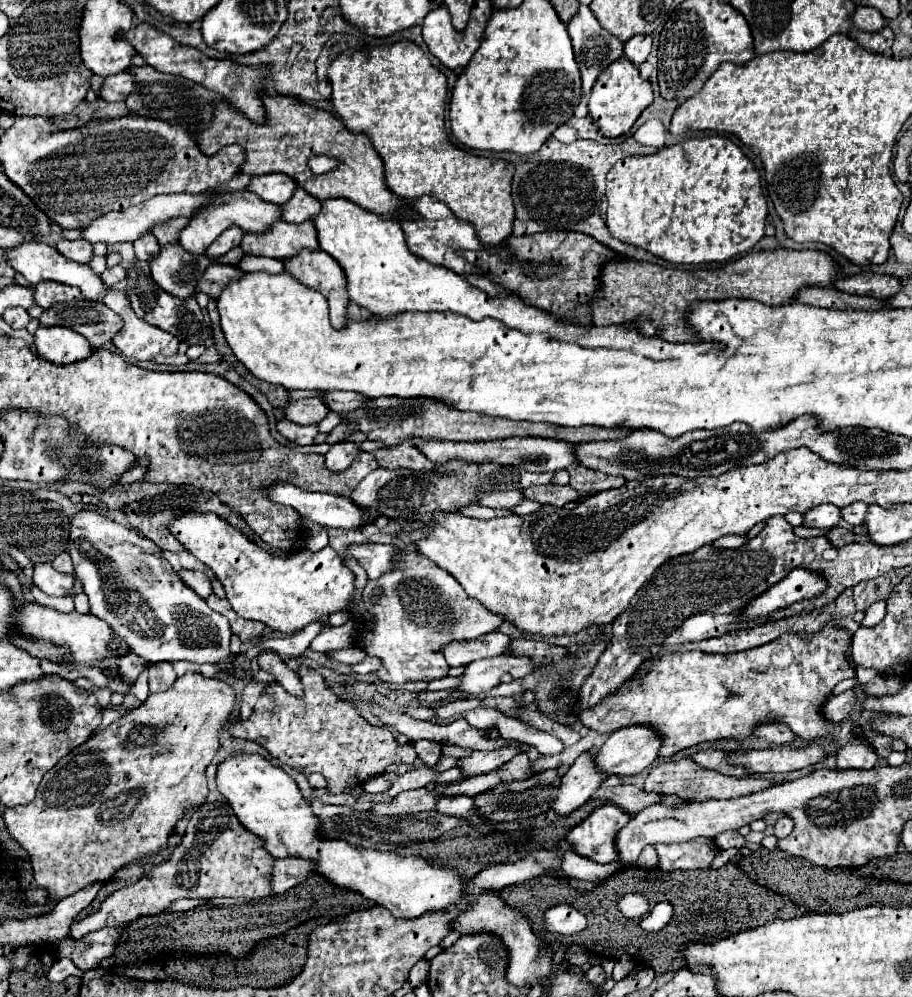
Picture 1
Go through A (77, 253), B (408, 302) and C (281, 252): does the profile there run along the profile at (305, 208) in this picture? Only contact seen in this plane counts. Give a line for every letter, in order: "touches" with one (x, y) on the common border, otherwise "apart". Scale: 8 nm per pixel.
A: apart
B: touches (318, 211)
C: touches (294, 222)

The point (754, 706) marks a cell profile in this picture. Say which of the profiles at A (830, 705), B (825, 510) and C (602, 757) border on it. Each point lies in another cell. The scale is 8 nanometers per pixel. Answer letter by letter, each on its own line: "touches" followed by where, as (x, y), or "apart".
A: touches (823, 716)
B: apart
C: touches (642, 725)

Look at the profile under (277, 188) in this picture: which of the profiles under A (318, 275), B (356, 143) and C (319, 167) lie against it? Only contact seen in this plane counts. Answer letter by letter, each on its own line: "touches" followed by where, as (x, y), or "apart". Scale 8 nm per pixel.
A: apart
B: touches (282, 174)
C: apart

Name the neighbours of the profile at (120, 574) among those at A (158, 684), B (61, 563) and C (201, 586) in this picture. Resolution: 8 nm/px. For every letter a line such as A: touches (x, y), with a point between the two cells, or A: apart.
A: touches (160, 662)
B: touches (71, 561)
C: touches (189, 587)

